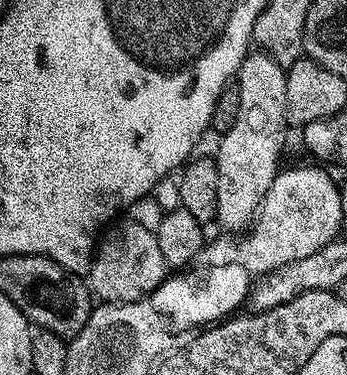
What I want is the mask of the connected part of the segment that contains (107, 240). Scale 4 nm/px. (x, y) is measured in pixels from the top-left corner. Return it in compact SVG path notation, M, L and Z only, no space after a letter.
M130 221L118 223L108 226L98 240L89 268L89 291L96 300L103 303L135 303L162 285L163 280L168 278L169 268L165 257L161 257L161 245L157 245L154 231L145 229L145 225L137 225Z

